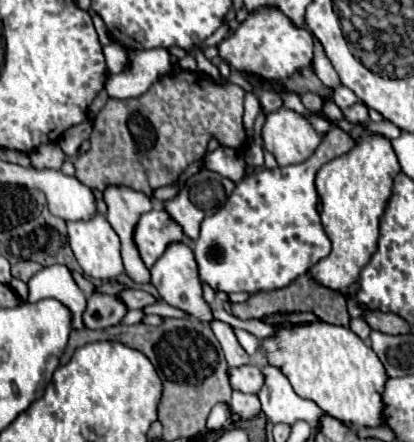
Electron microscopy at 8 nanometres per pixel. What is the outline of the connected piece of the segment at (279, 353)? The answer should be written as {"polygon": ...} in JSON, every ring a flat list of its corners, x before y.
{"polygon":[[322,320,302,324,302,326,292,326,292,328,280,328,276,334,264,338,260,342,264,356,270,366,278,366,282,374,290,380,294,392,306,400,316,402,326,414,330,414,336,420,342,422,352,422,354,426,382,426,382,392,384,392,384,382,388,380,382,362,378,356,372,352,370,346,366,346,350,328,344,326,334,326]]}

